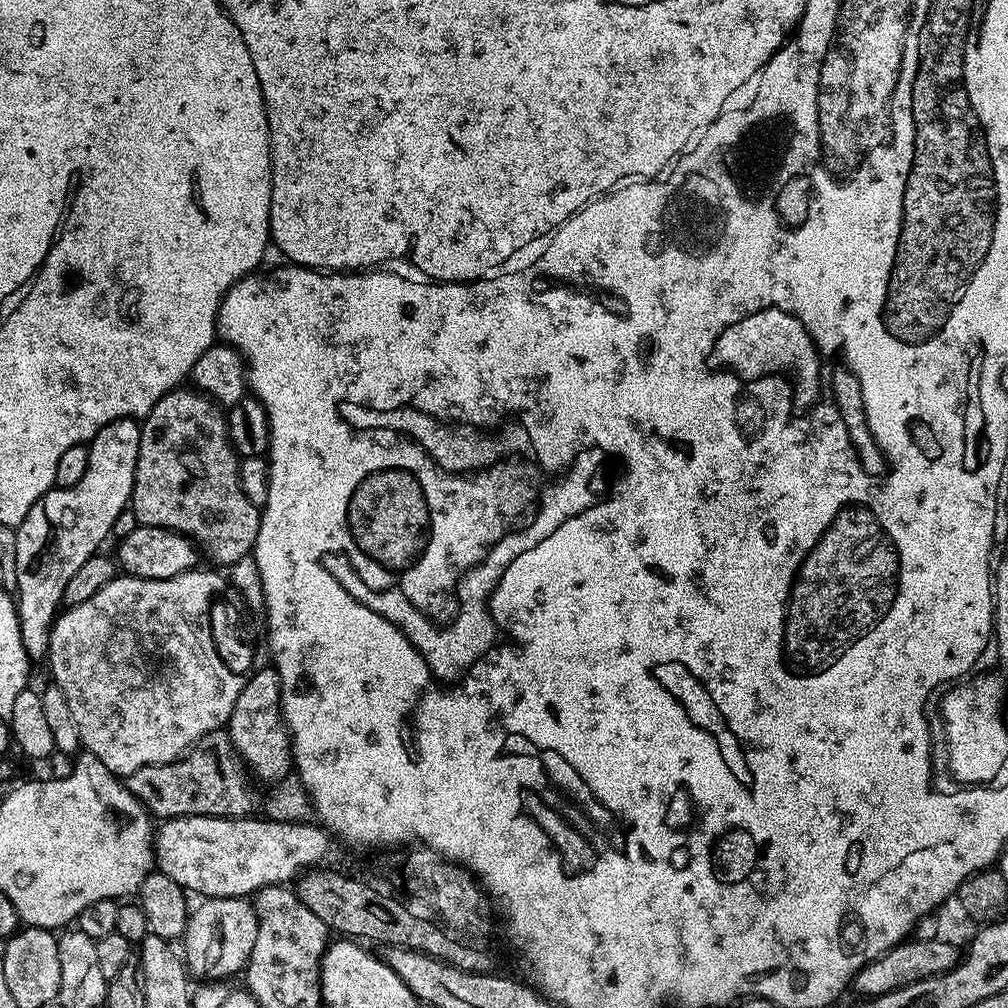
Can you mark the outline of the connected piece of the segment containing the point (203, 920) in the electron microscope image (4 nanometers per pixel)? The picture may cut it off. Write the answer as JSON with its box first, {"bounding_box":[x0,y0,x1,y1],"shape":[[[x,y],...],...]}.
{"bounding_box":[182,896,256,980],"shape":[[[235,896],[208,898],[195,905],[182,937],[182,959],[191,975],[200,980],[224,980],[247,965],[254,950],[256,910],[247,899]]]}

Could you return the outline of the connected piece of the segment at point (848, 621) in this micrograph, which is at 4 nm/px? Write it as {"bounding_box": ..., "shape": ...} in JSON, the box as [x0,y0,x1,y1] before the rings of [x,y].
{"bounding_box":[784,498,904,680],"shape":[[[851,498],[840,500],[836,512],[832,512],[832,520],[828,520],[826,530],[822,530],[822,534],[817,534],[816,540],[812,540],[812,548],[804,555],[804,560],[792,582],[792,592],[788,595],[788,609],[784,612],[784,665],[786,670],[803,680],[816,680],[816,676],[842,674],[846,670],[848,652],[866,643],[868,636],[878,631],[880,624],[884,624],[888,616],[892,616],[892,611],[896,608],[896,600],[900,600],[900,588],[904,588],[904,552],[900,552],[900,543],[896,541],[896,536],[888,532],[888,524],[880,520],[880,512],[876,512],[874,502],[851,500]]]}

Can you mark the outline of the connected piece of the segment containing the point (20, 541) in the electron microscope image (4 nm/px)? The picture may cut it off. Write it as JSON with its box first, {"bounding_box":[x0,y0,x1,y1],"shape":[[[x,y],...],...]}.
{"bounding_box":[14,419,140,661],"shape":[[[135,419],[115,420],[102,430],[87,445],[88,461],[82,482],[69,488],[53,486],[34,506],[30,514],[15,527],[17,538],[17,586],[14,591],[16,617],[20,620],[20,637],[25,650],[33,661],[43,661],[48,654],[48,640],[52,636],[52,625],[62,608],[66,582],[78,574],[86,558],[101,551],[100,543],[112,536],[114,518],[129,507],[134,486],[134,470],[138,466],[138,446],[140,445],[140,424]]]}

